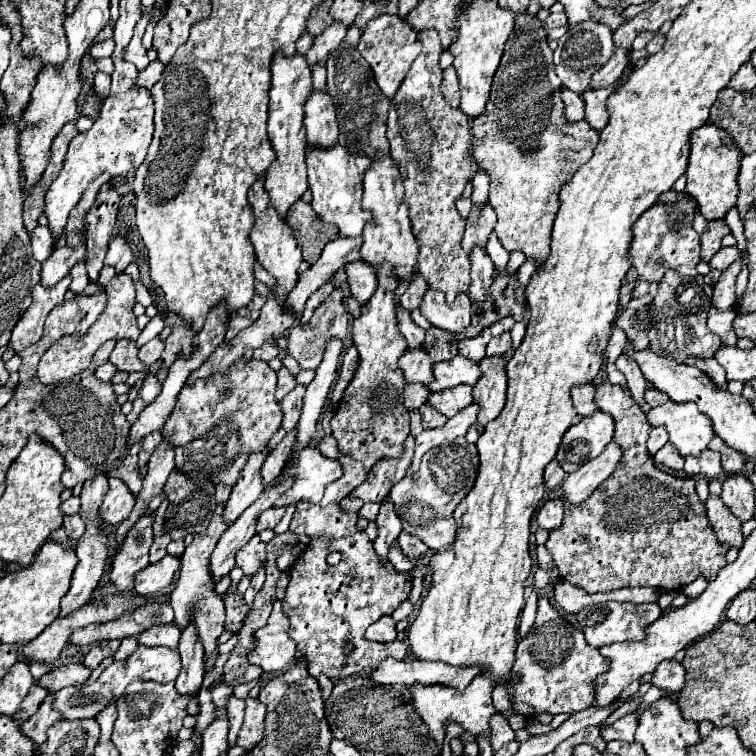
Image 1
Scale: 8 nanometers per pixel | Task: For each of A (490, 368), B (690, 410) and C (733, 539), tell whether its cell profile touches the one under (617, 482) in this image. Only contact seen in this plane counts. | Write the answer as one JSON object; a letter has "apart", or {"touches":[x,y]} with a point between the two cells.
{"A":"apart","B":{"touches":[647,420]},"C":{"touches":[712,529]}}

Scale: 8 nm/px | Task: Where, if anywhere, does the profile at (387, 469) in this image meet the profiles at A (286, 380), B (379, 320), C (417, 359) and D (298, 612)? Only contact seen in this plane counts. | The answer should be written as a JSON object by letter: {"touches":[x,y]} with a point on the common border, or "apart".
{"A":"apart","B":{"touches":[392,459]},"C":"apart","D":{"touches":[359,484]}}

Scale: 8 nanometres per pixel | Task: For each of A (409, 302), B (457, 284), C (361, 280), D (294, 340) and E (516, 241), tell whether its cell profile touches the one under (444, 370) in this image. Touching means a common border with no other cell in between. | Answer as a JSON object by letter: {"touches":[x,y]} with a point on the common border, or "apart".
{"A":"apart","B":"apart","C":"apart","D":"apart","E":"apart"}

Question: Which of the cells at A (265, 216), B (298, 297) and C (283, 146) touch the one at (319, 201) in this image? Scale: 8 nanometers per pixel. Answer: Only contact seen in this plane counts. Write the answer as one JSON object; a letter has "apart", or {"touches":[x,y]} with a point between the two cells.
{"A":"apart","B":{"touches":[350,237]},"C":{"touches":[306,170]}}

